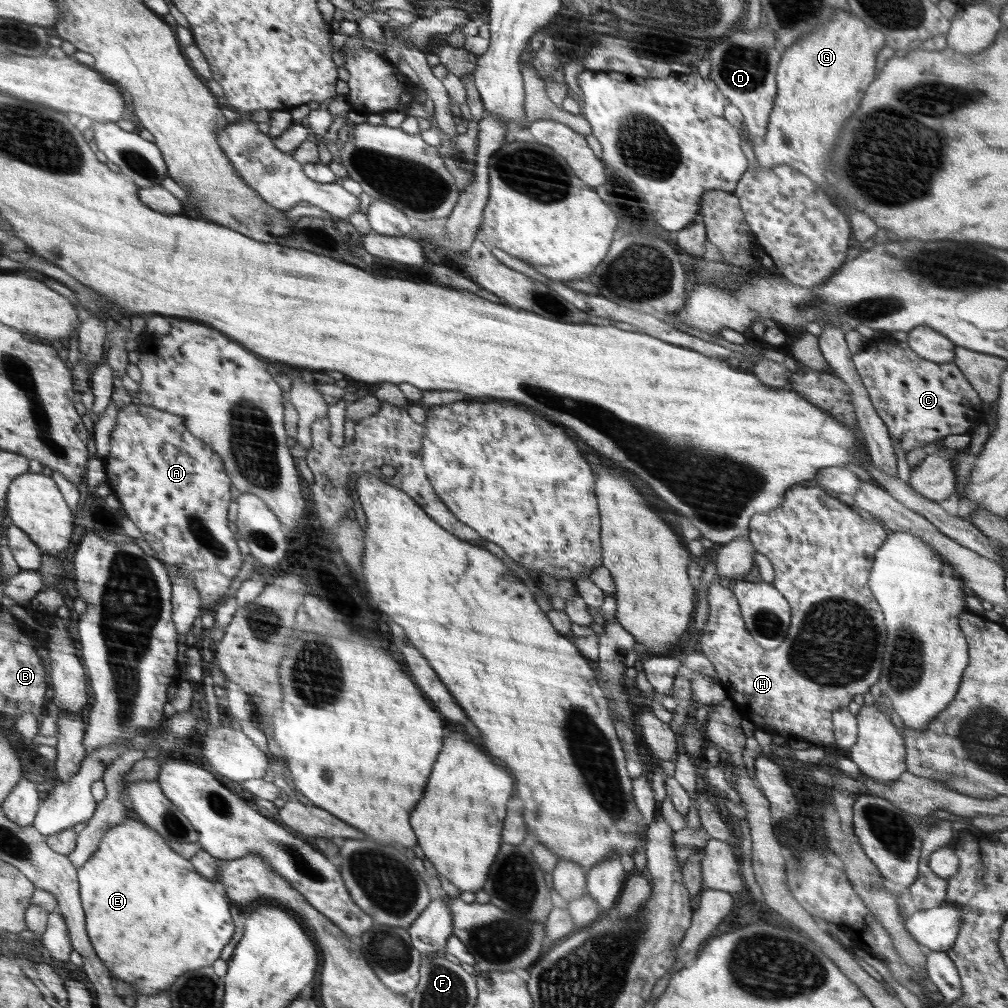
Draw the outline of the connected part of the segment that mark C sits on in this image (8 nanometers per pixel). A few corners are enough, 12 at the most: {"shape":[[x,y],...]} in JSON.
{"shape":[[906,342],[853,362],[906,452],[969,433],[988,407],[953,362]]}

